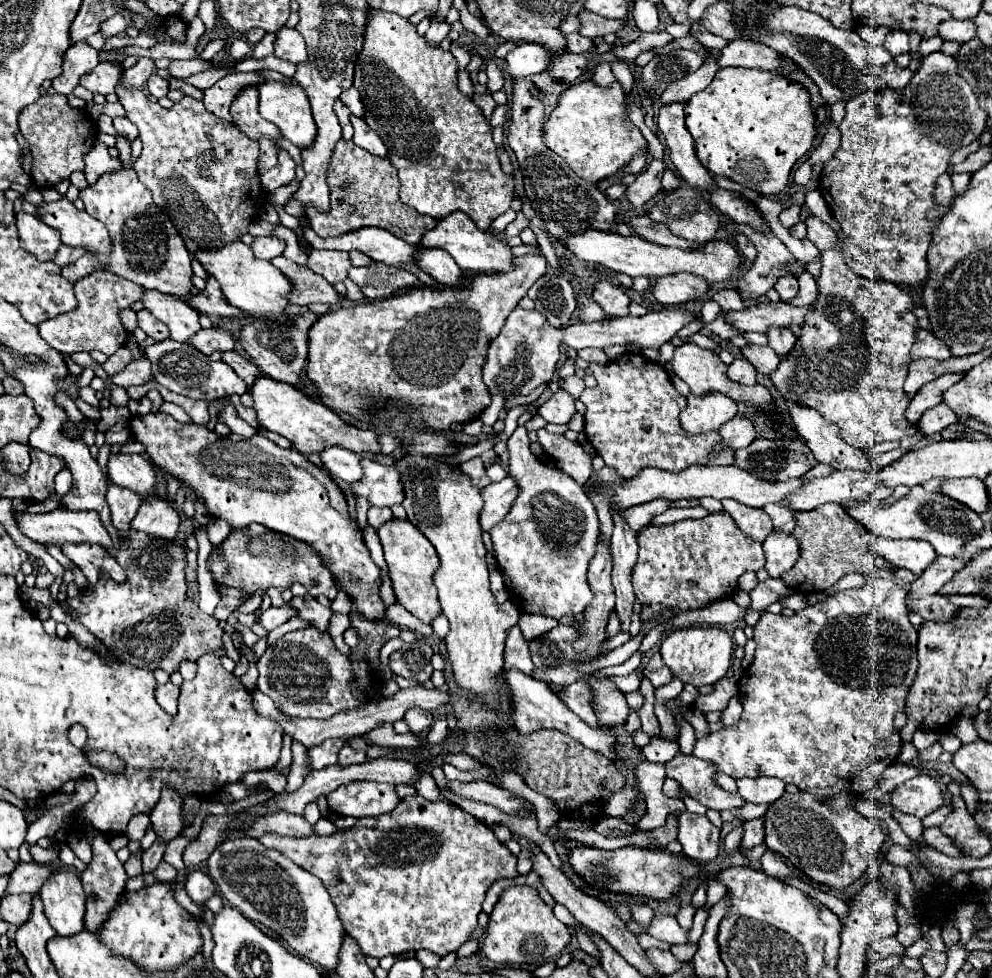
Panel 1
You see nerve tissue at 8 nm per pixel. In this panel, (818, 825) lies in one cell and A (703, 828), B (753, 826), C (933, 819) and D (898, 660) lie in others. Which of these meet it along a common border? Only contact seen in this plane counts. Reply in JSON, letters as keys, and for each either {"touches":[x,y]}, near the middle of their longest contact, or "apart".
{"A":"apart","B":{"touches":[763,830]},"C":"apart","D":{"touches":[828,797]}}

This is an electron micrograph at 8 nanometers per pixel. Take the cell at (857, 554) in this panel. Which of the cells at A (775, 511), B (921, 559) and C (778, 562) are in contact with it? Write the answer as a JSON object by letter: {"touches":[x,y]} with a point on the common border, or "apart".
{"A":{"touches":[794,522]},"B":{"touches":[870,546]},"C":{"touches":[798,554]}}

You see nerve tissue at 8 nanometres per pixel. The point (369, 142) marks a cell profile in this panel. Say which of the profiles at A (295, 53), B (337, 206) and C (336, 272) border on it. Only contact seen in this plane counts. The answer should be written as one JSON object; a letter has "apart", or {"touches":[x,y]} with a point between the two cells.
{"A":"apart","B":{"touches":[369,152]},"C":"apart"}

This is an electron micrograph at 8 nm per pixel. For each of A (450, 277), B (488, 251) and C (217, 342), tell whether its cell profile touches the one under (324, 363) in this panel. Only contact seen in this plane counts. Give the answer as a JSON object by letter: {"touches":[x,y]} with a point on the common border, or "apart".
{"A":{"touches":[451,285]},"B":{"touches":[495,272]},"C":"apart"}

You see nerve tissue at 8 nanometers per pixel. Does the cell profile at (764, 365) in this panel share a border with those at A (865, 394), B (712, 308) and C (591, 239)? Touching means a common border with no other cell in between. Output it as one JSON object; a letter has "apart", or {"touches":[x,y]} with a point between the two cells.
{"A":{"touches":[775,368]},"B":"apart","C":"apart"}

